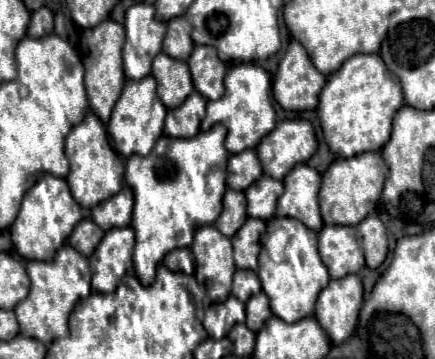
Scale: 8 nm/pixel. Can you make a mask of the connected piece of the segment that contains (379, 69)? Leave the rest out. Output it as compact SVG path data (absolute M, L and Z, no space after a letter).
M354 54L342 68L328 76L318 102L318 118L328 148L342 158L360 152L378 152L390 140L394 112L404 104L400 80L382 64L378 54Z

